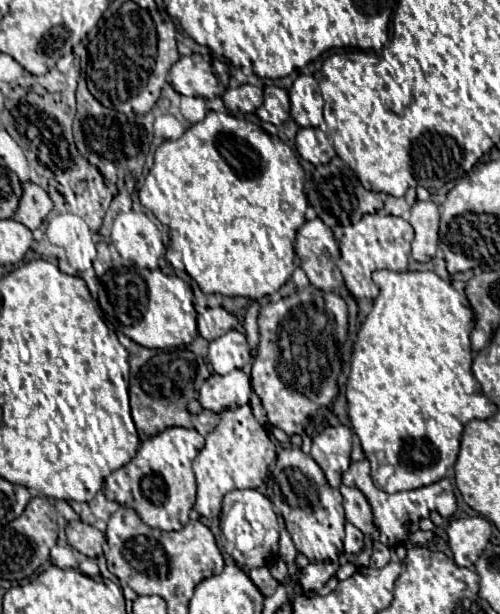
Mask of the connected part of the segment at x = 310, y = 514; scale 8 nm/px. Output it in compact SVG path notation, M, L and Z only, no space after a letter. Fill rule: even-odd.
M283 448L277 454L277 466L273 476L277 478L277 470L283 470L287 476L287 488L291 490L291 498L287 498L293 512L285 518L285 526L293 538L295 548L305 554L311 562L319 560L333 560L337 562L343 554L343 536L345 536L345 514L343 514L343 498L341 494L331 488L325 480L323 470L317 462L303 454L299 448ZM291 450L291 452L289 452ZM289 452L289 454L287 454Z

